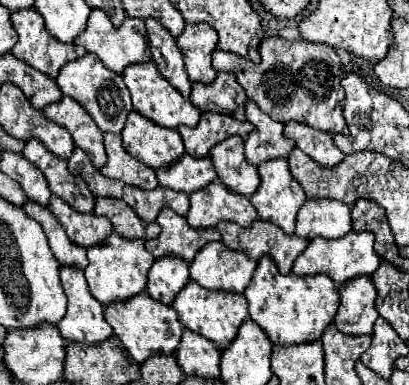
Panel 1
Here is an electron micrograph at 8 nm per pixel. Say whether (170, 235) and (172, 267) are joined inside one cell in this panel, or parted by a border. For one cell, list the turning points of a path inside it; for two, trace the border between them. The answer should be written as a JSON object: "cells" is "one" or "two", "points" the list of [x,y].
{"cells":"two","points":[[155,259],[164,258],[164,256],[171,256],[181,258],[182,260],[184,260],[184,262],[187,262],[189,265]]}

